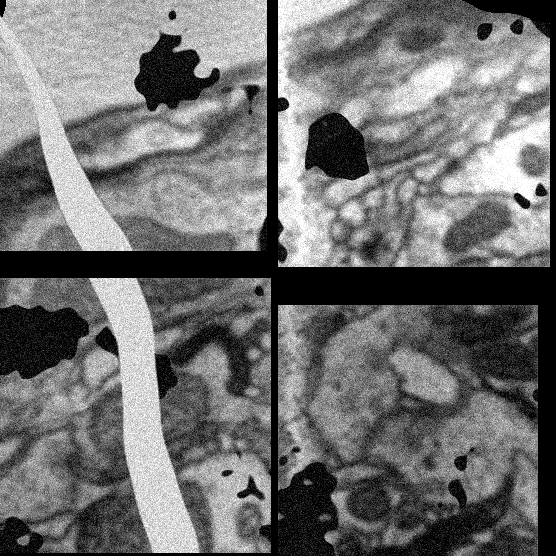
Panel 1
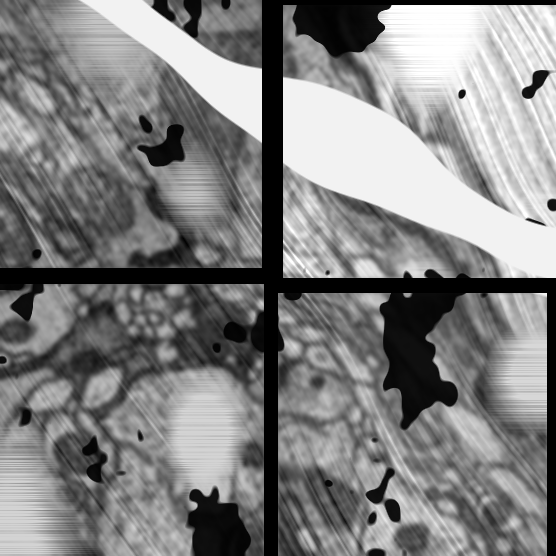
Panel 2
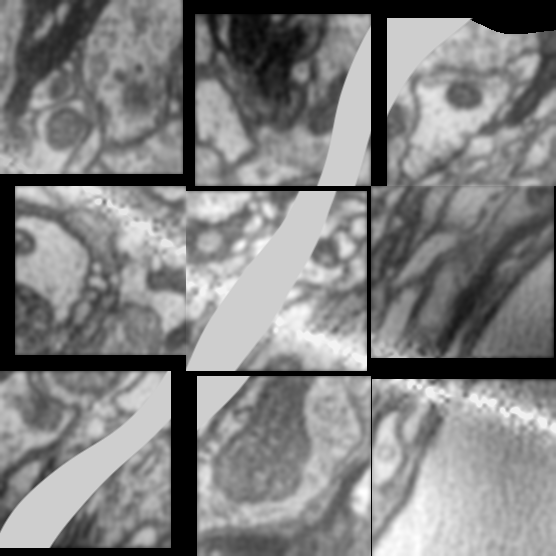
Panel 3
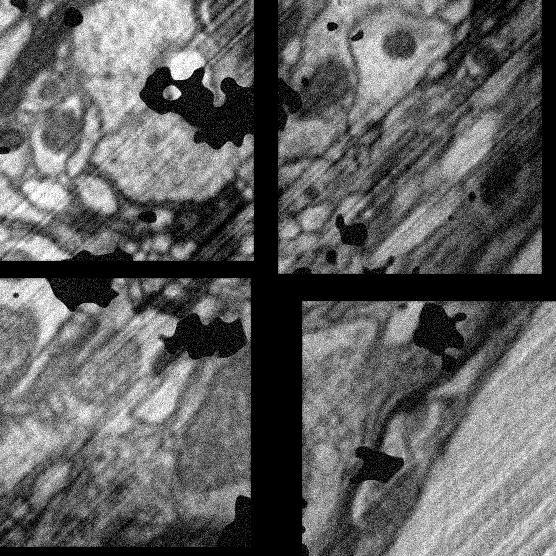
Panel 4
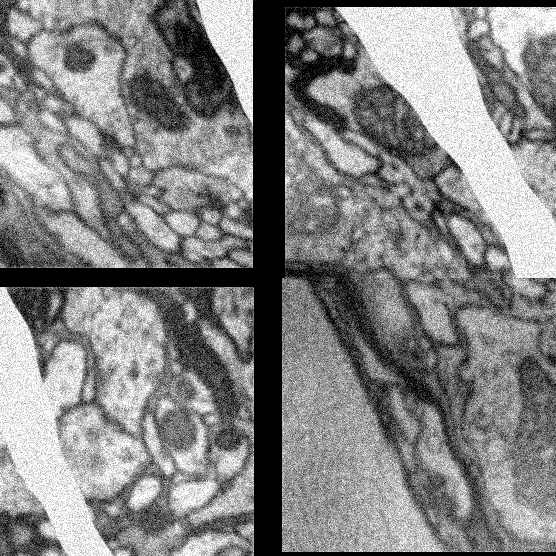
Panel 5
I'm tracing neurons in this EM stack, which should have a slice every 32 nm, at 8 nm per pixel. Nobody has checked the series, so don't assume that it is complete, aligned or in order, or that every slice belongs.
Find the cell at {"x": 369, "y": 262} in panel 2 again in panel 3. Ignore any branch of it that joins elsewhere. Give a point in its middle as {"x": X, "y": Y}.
{"x": 397, "y": 314}

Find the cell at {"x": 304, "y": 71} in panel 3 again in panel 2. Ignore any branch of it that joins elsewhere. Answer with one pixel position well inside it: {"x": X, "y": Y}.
{"x": 309, "y": 546}

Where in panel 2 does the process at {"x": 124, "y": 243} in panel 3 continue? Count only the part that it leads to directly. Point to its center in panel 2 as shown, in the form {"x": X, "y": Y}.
{"x": 122, "y": 311}

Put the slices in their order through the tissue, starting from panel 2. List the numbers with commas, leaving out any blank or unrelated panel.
2, 4, 5, 1, 3

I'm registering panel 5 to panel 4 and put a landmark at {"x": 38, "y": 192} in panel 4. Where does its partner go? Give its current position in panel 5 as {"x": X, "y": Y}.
{"x": 203, "y": 490}

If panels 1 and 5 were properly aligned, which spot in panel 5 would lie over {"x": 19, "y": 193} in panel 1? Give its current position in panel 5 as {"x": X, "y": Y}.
{"x": 491, "y": 539}

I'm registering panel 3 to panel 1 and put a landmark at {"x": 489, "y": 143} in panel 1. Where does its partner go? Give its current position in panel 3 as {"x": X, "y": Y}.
{"x": 472, "y": 137}

